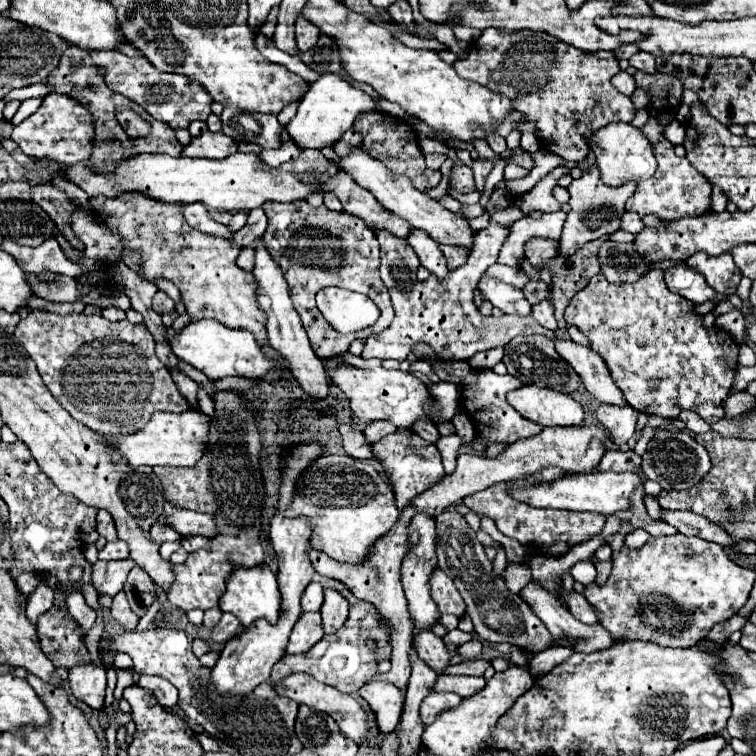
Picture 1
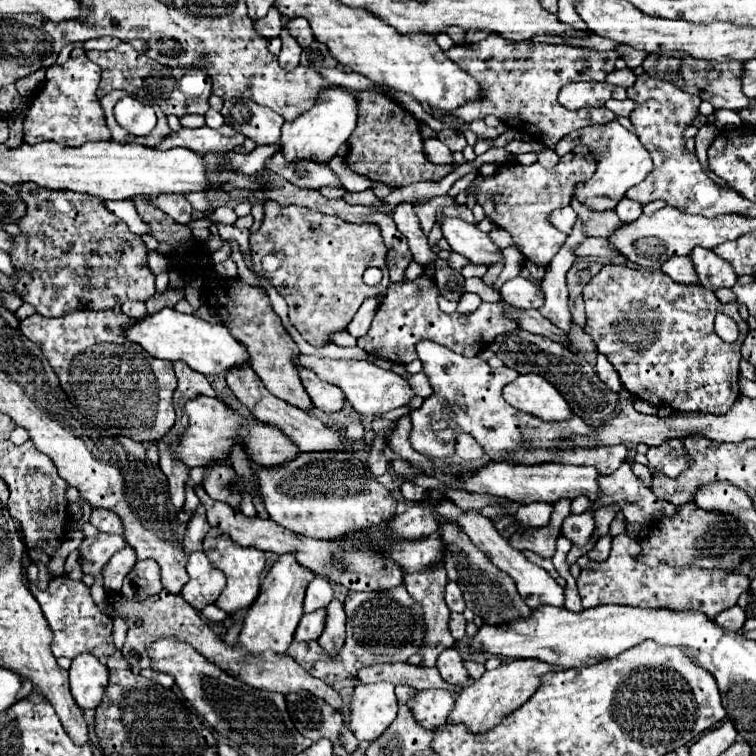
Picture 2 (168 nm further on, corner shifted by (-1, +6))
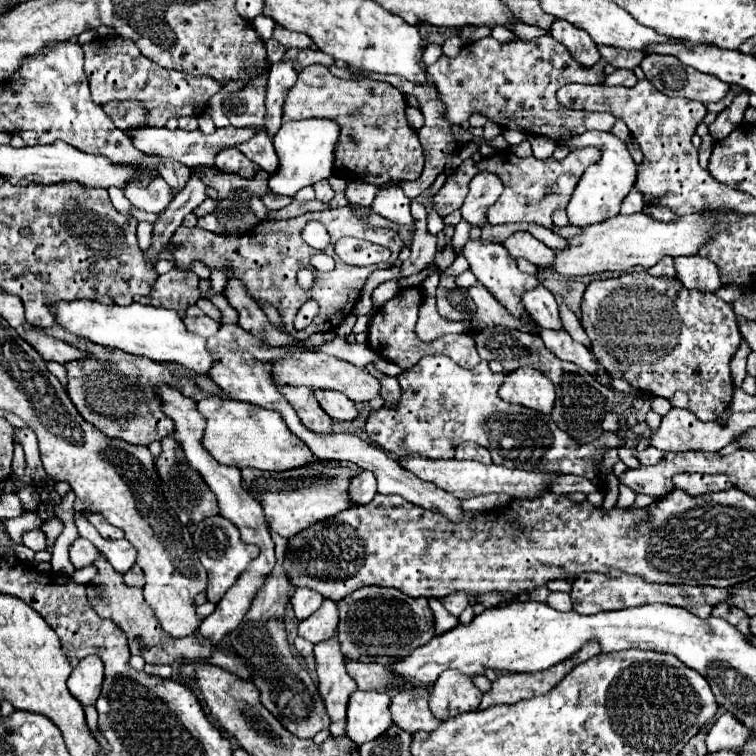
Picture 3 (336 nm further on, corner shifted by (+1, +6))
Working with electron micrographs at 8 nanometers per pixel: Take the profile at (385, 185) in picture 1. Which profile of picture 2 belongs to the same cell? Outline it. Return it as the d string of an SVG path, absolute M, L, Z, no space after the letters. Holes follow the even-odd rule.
M442 215L438 221L450 249L468 257L470 263L492 265L502 257L500 249L492 243L488 233L482 233L476 225L446 215Z

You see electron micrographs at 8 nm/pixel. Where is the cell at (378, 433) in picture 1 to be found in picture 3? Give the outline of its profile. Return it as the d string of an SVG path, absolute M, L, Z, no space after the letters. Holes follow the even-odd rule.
M362 471L354 479L350 479L348 497L354 505L364 505L376 495L376 477L370 471Z

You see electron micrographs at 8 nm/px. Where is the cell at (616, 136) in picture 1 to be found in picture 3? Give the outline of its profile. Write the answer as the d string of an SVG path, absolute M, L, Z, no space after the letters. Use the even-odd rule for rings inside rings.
M588 131L584 135L572 137L563 141L563 145L570 148L594 146L602 151L602 159L590 169L586 169L584 177L580 179L572 195L572 201L566 207L570 225L582 227L582 221L604 221L618 215L622 199L630 193L630 189L636 183L636 163L628 151L628 145L618 137L614 137L612 133L600 133L600 131Z

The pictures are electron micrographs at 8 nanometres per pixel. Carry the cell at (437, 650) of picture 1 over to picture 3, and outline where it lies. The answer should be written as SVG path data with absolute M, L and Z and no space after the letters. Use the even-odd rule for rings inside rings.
M444 671L430 693L430 709L440 719L446 721L460 713L476 711L480 705L482 691L456 671Z

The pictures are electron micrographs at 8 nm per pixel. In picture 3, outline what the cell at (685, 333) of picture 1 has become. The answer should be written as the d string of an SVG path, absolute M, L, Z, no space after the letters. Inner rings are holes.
M646 271L624 273L612 279L592 281L580 305L580 325L592 341L592 353L612 377L624 377L642 393L664 397L672 407L692 411L700 421L716 421L732 401L730 359L738 351L742 335L732 305L713 292L690 291L678 279L652 277Z

